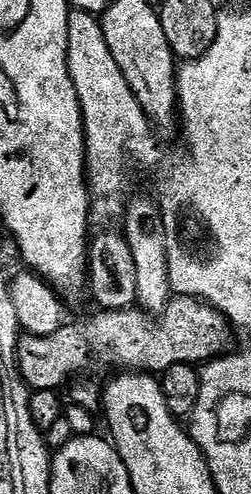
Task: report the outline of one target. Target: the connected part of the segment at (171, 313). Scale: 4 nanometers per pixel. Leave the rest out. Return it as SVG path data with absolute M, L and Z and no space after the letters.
M179 295L170 298L169 304L166 305L164 311L160 312L159 319L161 323L156 323L154 316L150 312L144 309L130 309L127 311L102 311L96 312L97 316L94 319L89 319L86 323L72 323L72 321L66 322L55 333L50 335L28 335L22 334L18 341L17 347L17 361L18 369L21 371L21 377L29 388L30 392L36 392L39 390L53 390L57 391L61 389L61 386L68 384L74 377L80 376L85 373L85 370L89 367L89 359L94 359L101 367L117 367L113 369L124 369L125 371L140 371L142 373L160 373L171 369L171 365L179 365L180 363L191 363L194 365L204 365L220 356L221 351L229 343L229 331L231 332L231 324L228 319L225 318L221 312L216 311L209 303L204 303L201 299L196 299L190 295Z

